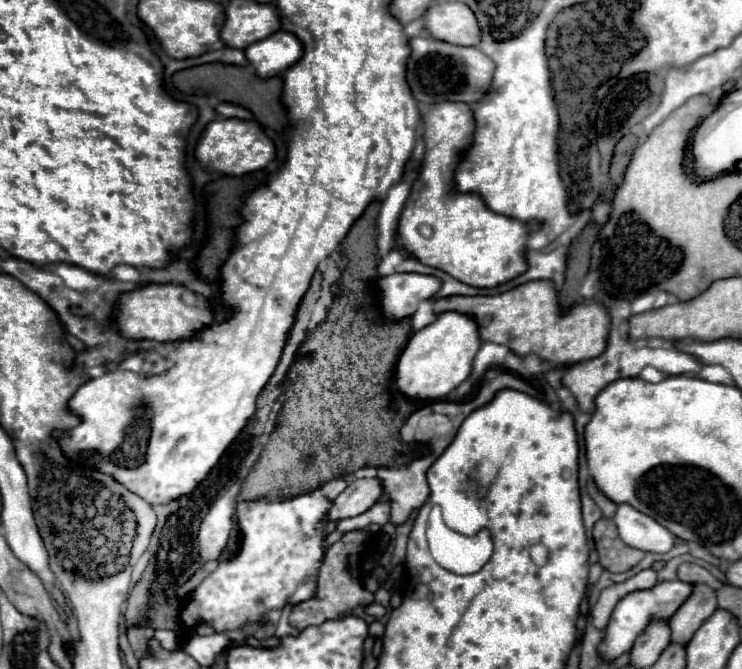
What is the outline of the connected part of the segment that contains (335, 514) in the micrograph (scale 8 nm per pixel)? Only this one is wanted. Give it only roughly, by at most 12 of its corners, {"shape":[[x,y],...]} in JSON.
{"shape":[[352,474],[325,521],[361,515],[383,495],[377,476]]}

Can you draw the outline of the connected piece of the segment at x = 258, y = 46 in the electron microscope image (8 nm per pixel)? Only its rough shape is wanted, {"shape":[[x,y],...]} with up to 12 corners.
{"shape":[[277,31],[245,49],[259,77],[275,77],[299,61],[293,33]]}

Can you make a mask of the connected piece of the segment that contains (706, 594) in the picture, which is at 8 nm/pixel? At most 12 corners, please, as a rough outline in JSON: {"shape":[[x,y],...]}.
{"shape":[[693,585],[671,617],[671,643],[685,647],[717,611],[715,591]]}

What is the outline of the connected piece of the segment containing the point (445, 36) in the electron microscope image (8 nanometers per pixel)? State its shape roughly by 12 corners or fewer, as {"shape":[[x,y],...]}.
{"shape":[[433,3],[423,19],[433,39],[477,45],[465,3]]}

